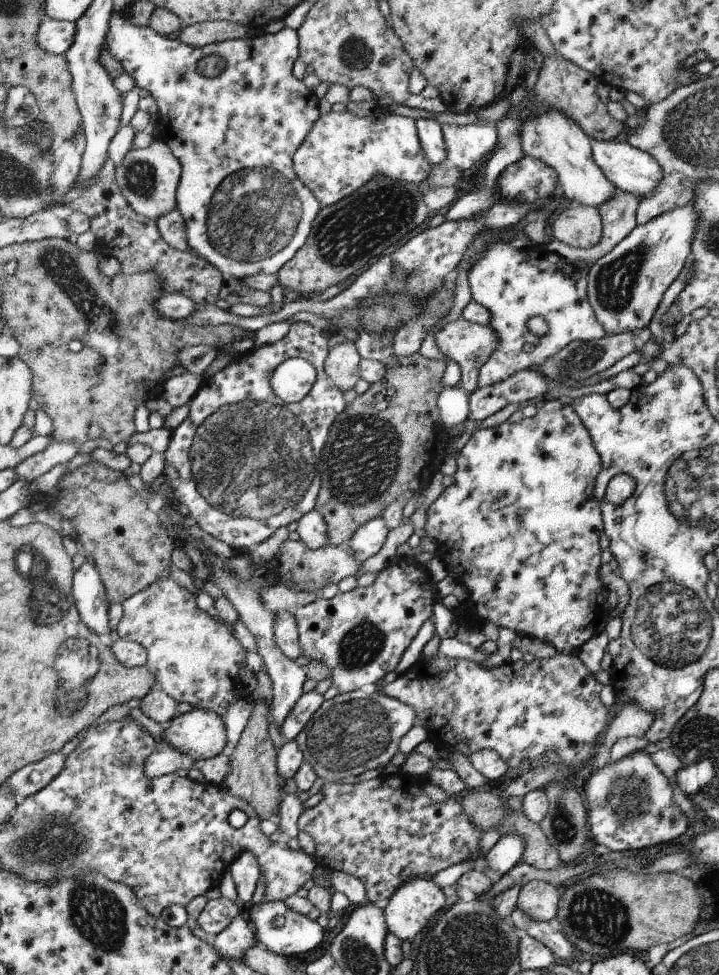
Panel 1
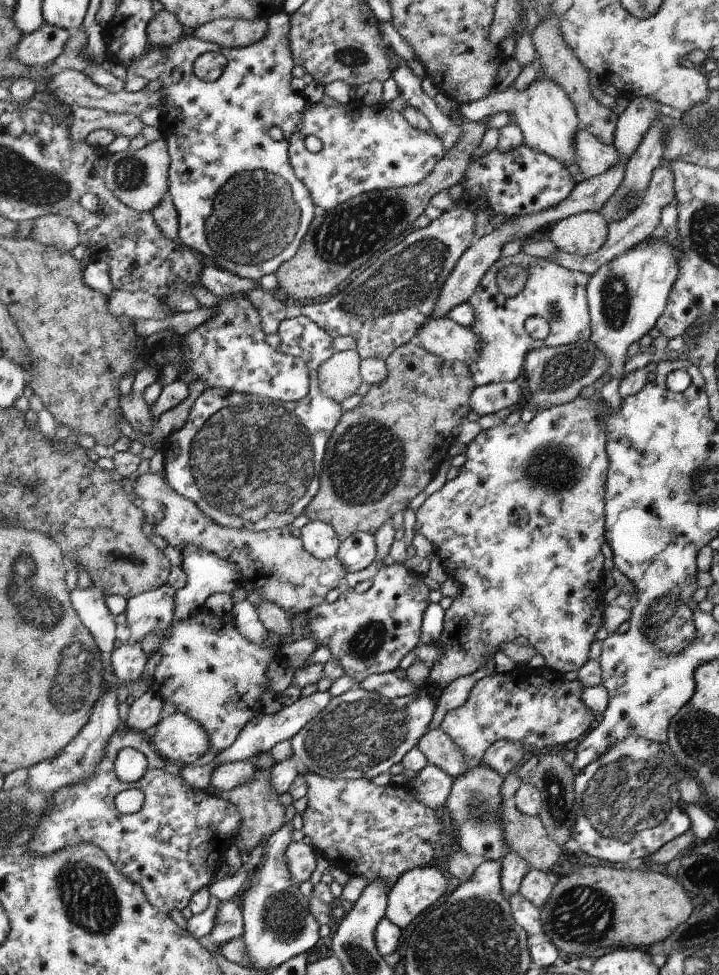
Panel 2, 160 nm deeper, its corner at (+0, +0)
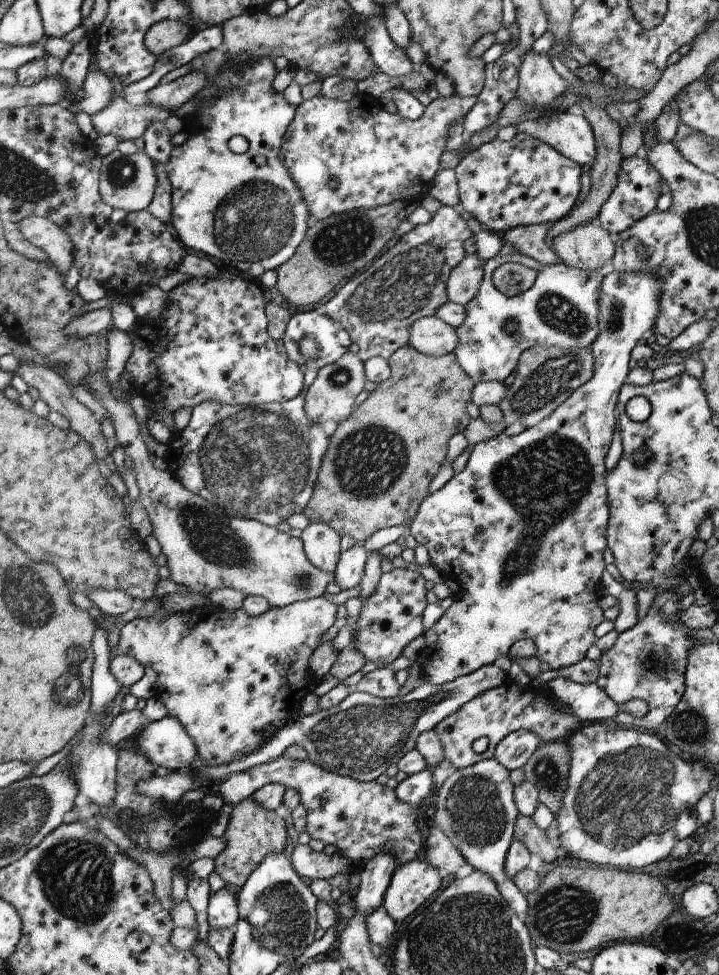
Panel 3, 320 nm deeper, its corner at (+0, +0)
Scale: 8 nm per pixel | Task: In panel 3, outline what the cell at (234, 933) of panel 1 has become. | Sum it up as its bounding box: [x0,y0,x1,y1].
[208,887,239,929]

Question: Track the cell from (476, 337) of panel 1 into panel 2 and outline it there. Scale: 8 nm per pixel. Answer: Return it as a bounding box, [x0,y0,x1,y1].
[416,315,479,366]

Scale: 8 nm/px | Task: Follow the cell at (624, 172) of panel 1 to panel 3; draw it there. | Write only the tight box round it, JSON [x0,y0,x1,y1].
[516,112,596,165]

